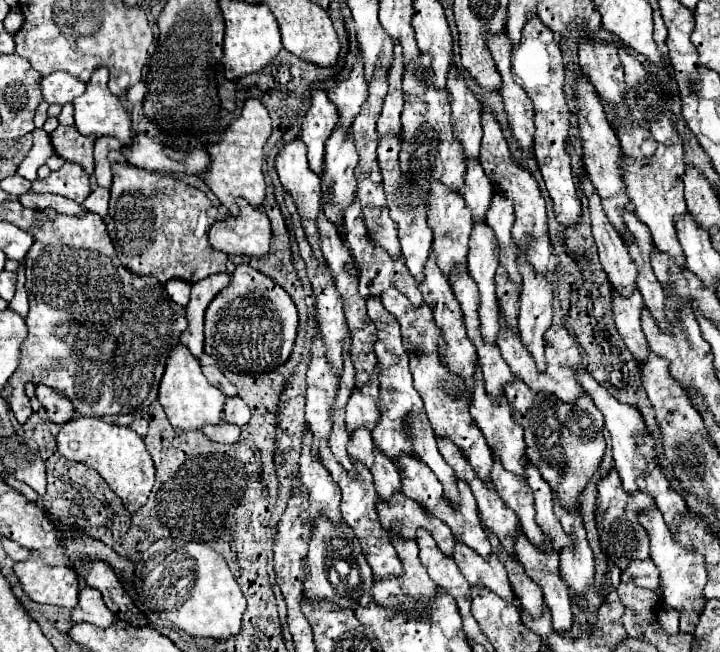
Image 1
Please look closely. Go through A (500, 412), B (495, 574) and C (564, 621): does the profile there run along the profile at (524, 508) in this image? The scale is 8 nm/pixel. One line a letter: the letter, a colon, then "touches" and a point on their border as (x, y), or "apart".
A: touches (504, 468)
B: apart
C: touches (528, 539)

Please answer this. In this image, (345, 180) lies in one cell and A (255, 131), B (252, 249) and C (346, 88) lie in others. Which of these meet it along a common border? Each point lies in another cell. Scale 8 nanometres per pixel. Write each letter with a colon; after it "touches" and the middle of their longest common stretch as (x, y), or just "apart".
A: apart
B: apart
C: touches (341, 126)

